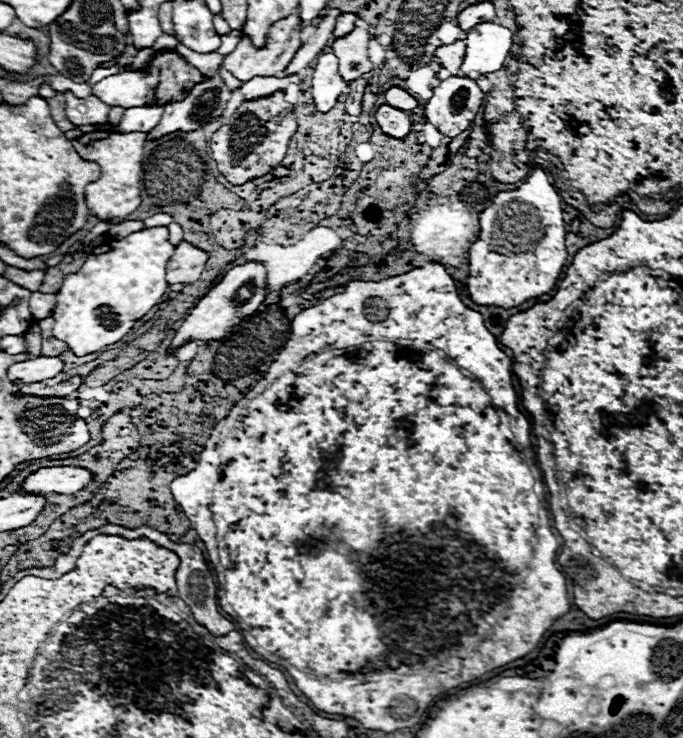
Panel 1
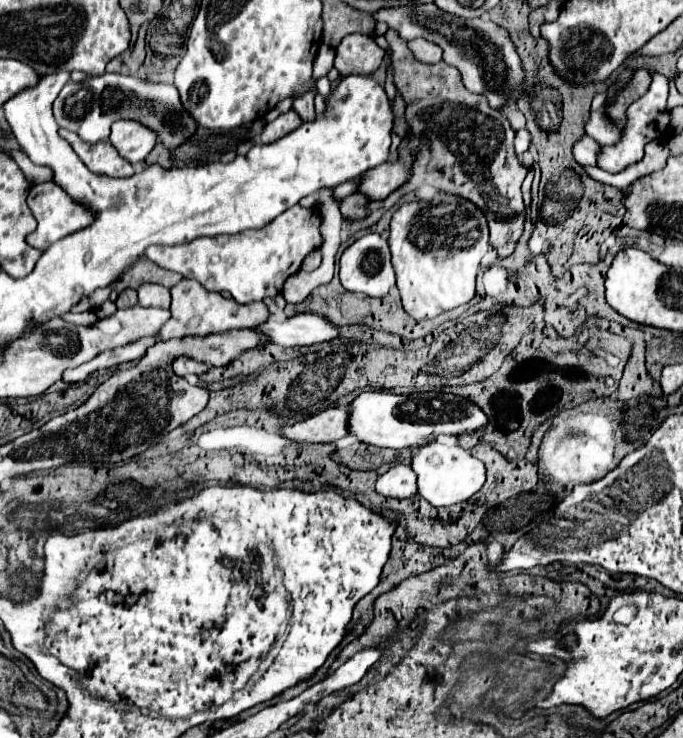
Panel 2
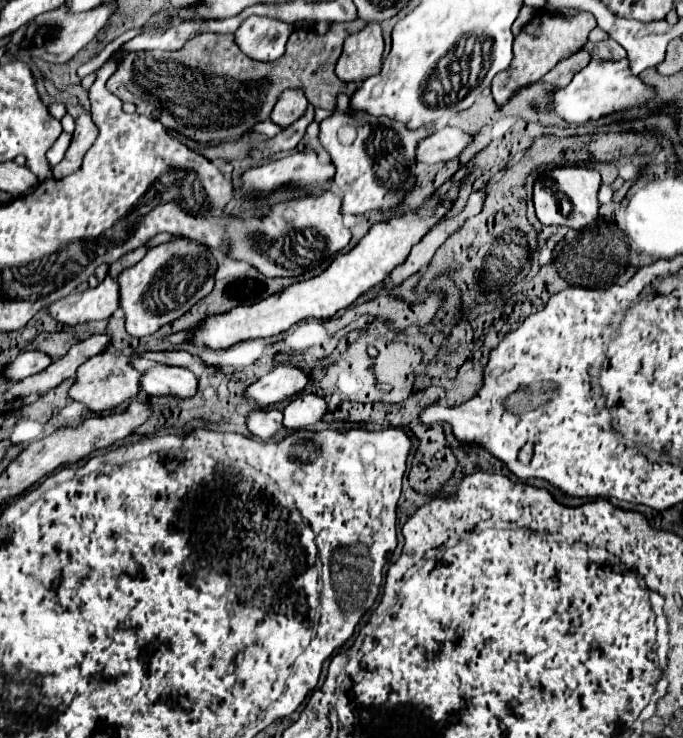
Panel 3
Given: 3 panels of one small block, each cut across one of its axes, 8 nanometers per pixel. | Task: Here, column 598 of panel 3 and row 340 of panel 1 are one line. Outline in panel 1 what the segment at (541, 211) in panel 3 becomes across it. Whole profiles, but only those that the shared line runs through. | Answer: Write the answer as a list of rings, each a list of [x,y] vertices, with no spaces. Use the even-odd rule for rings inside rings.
[[[256,260],[234,266],[232,270],[228,270],[222,276],[222,280],[206,296],[200,298],[200,302],[192,310],[188,310],[182,326],[176,332],[172,348],[180,348],[182,344],[186,344],[192,338],[200,338],[204,342],[220,340],[222,336],[226,336],[230,332],[232,326],[242,322],[242,318],[254,314],[254,310],[258,310],[258,306],[264,302],[264,298],[266,298],[266,266]]]

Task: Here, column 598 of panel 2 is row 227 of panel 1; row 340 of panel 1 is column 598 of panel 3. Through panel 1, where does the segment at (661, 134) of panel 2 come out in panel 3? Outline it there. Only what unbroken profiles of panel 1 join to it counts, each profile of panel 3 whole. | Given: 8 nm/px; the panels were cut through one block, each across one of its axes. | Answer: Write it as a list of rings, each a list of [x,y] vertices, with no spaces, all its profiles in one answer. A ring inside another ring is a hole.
[[[592,60],[584,70],[580,70],[566,88],[558,88],[552,92],[552,108],[568,122],[586,124],[588,120],[598,120],[604,114],[610,114],[618,108],[642,108],[652,102],[654,90],[642,84],[642,80],[628,70],[628,60],[620,62],[596,62]]]

